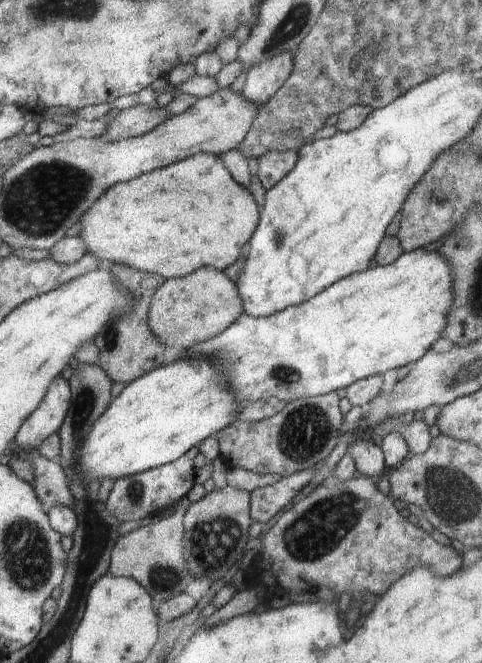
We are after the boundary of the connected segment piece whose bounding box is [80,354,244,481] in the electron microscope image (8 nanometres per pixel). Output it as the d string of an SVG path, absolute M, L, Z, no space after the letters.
M185 355L165 366L159 366L132 384L126 385L120 395L112 401L102 418L94 424L82 454L82 472L92 480L112 478L117 481L136 476L149 469L161 467L184 456L192 447L199 446L209 436L224 431L237 418L243 403L230 392L230 384L222 364L218 360L206 360L200 356Z

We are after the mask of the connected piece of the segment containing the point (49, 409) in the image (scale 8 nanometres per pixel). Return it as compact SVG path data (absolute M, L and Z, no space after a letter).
M63 377L50 388L49 395L30 420L22 426L16 445L19 449L36 451L50 436L60 432L70 408L72 408L73 388L71 381Z

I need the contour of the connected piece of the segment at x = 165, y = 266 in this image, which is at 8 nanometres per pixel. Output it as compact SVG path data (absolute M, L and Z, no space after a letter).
M198 153L197 155L189 156L180 162L169 164L168 167L159 168L154 172L147 172L140 178L116 184L110 188L108 192L82 218L82 238L88 244L88 250L92 254L96 254L105 265L126 264L142 270L142 272L149 272L152 275L165 277L166 279L182 278L189 275L191 272L197 271L202 267L212 267L224 271L228 267L232 267L243 255L247 254L247 247L249 240L254 235L254 230L258 226L258 206L252 198L253 193L245 186L238 184L236 178L232 175L225 162L219 156L210 155L208 153Z

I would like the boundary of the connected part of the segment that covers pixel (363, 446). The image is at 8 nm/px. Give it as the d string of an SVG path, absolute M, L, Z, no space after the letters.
M356 439L348 446L356 462L356 468L364 476L371 476L372 479L380 478L387 472L384 466L384 455L379 445L370 439Z

